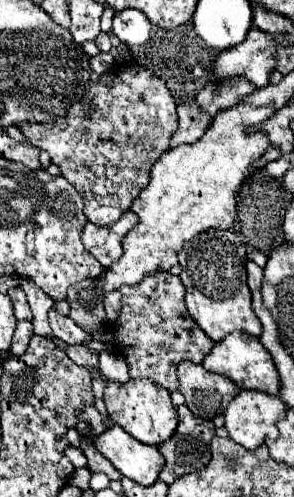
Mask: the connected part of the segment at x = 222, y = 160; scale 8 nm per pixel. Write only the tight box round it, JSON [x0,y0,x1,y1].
[94,105,274,293]

